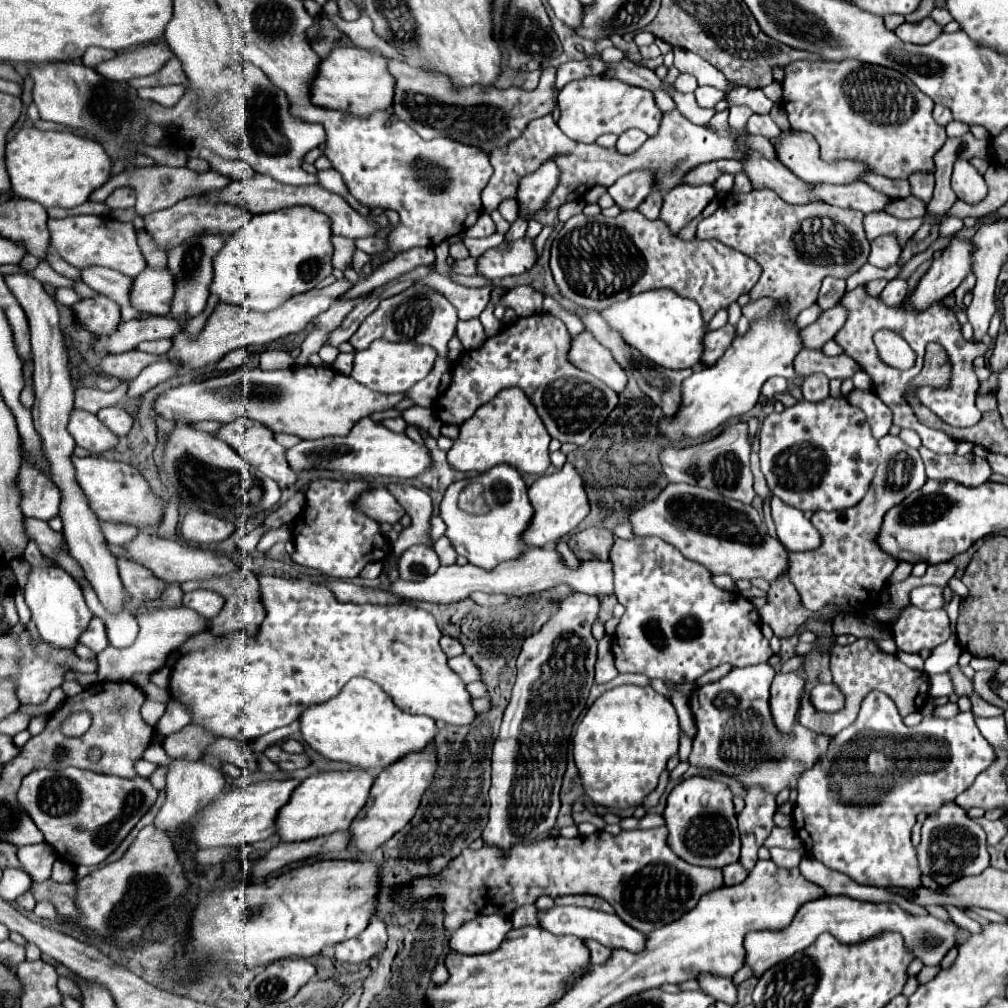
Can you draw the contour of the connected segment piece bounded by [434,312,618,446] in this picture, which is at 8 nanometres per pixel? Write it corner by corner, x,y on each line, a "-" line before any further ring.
546,312
516,318
516,322
504,326
480,348
466,350
462,358
454,362
452,384
434,402
436,416
448,424
460,426
478,406
494,398
498,390
518,386
536,406
552,438
582,446
618,406
618,394
570,362
570,342
572,338
566,326

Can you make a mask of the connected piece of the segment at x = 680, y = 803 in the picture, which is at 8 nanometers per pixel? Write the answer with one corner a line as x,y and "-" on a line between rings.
688,778
674,786
664,808
664,822
668,828
668,846
676,856
694,866
724,868
740,858
740,836
732,804
732,792
726,784

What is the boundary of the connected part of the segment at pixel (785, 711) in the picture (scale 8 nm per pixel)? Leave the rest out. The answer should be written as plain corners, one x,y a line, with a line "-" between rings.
776,672
776,678
770,688
770,708
774,722
778,722
778,728
790,730
796,718
796,710
800,706
800,698
804,692
806,680
798,672

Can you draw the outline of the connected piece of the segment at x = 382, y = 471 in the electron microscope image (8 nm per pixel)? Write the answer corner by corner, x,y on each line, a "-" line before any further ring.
370,418
358,420
346,436
326,436
322,440
302,440
286,452
286,460
294,472
304,468
340,470
352,478
392,478
408,480
424,474
434,466
434,460
424,444
410,440
402,432
392,432

